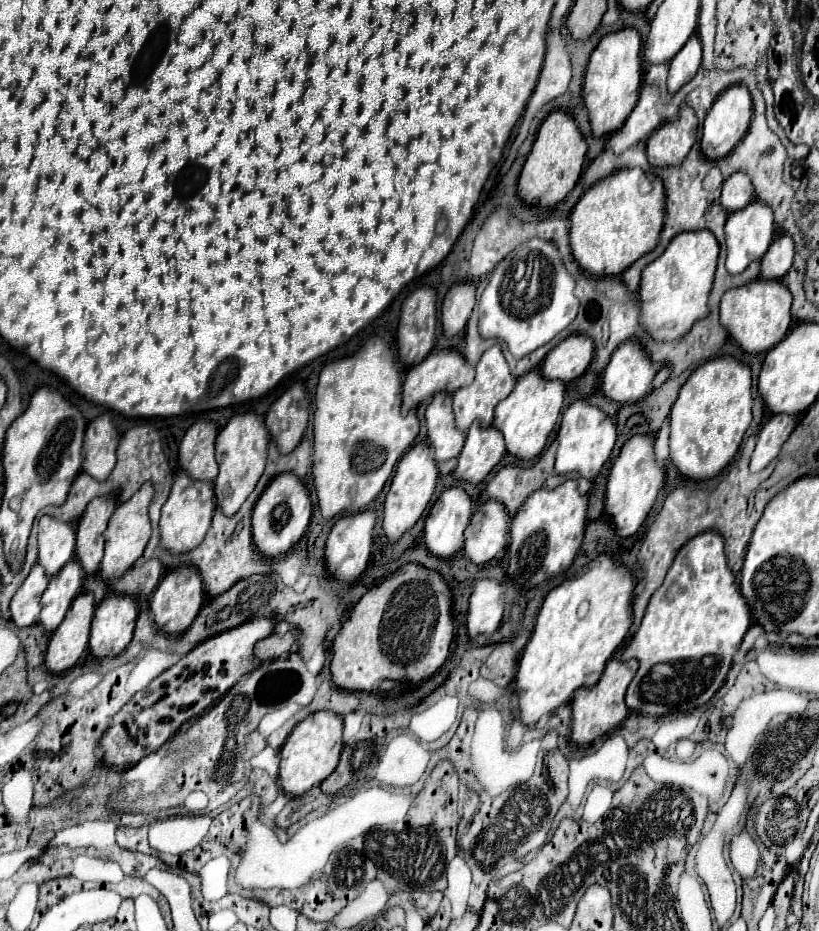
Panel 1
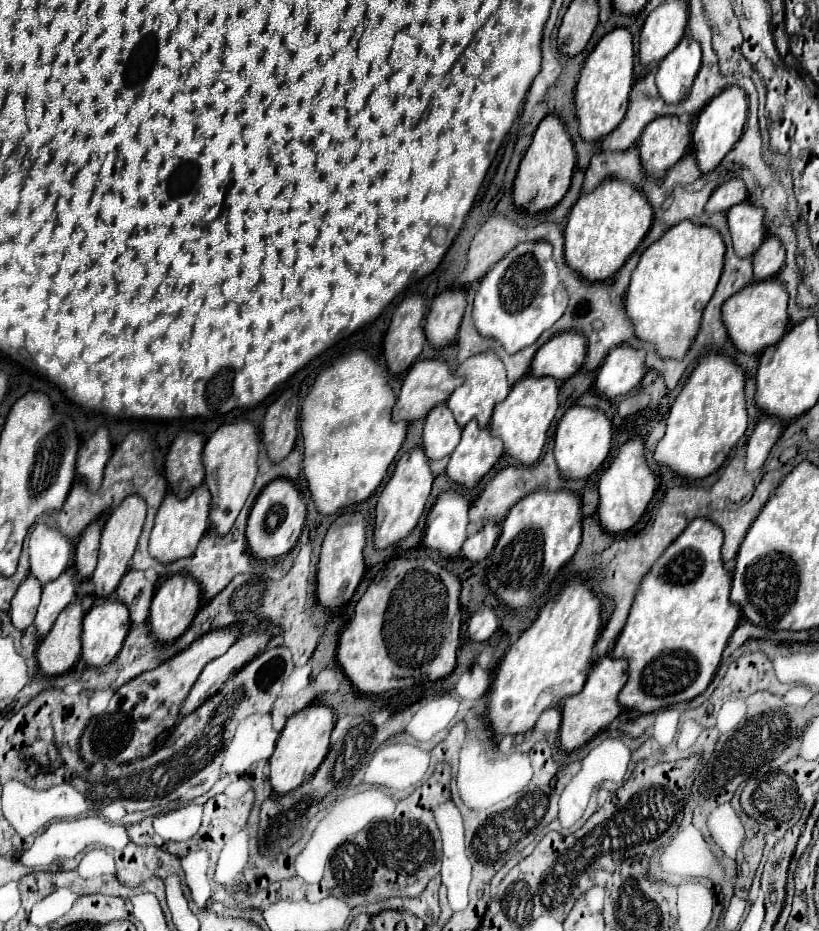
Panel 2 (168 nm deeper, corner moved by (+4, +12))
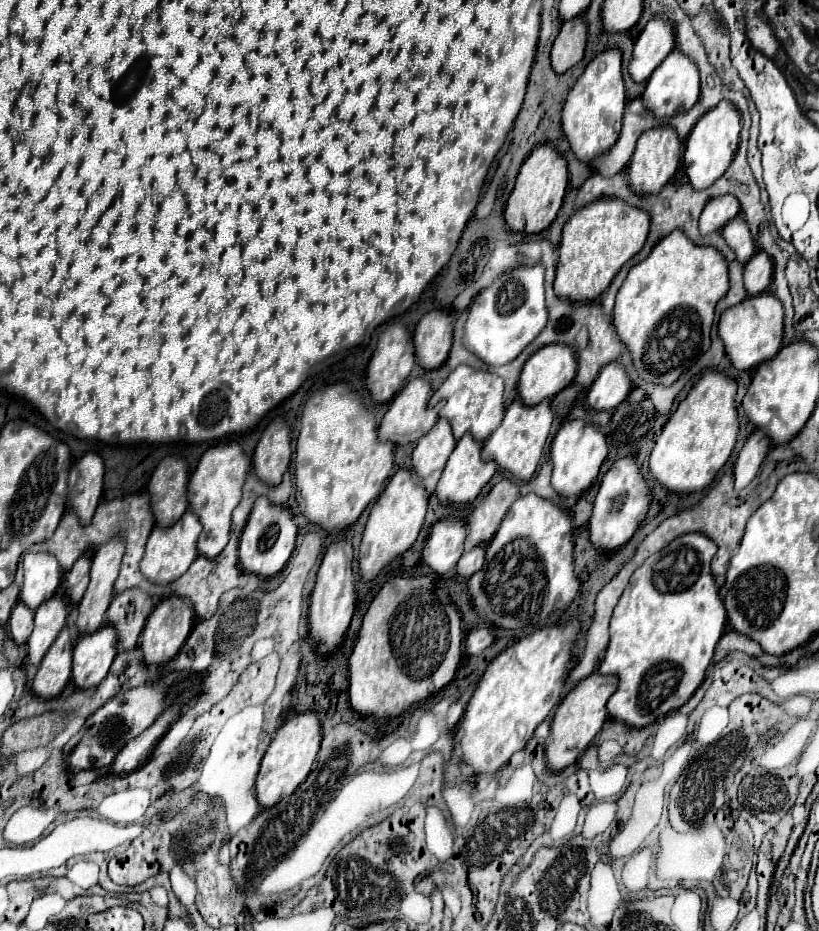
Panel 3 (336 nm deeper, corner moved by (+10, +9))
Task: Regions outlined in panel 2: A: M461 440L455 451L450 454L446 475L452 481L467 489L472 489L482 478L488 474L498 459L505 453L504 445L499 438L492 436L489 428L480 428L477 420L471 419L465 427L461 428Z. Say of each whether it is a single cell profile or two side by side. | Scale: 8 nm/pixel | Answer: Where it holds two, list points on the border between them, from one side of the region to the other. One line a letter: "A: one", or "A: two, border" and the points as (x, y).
A: one

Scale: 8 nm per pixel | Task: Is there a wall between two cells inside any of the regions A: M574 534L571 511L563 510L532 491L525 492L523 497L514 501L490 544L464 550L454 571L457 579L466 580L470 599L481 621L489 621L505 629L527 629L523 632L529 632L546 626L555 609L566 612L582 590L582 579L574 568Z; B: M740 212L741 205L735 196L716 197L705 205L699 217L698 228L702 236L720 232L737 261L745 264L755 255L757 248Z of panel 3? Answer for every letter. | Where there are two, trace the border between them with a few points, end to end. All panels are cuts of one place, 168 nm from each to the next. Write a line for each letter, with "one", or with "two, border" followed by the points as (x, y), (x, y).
A: two, border (486, 545), (483, 566), (466, 580)
B: two, border (740, 214), (729, 222), (719, 231)

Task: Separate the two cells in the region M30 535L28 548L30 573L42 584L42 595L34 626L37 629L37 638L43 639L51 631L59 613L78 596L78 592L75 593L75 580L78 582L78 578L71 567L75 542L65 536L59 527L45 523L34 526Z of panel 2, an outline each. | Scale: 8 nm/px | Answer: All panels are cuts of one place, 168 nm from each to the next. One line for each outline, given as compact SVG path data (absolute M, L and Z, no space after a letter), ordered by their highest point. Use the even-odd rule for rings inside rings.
M37 524L30 535L30 573L42 585L56 580L64 570L71 568L75 542L65 536L59 527Z
M71 567L64 570L56 580L42 585L40 604L34 619L37 638L43 639L51 631L59 613L78 596L78 592L75 593L75 580L78 582L77 575Z

